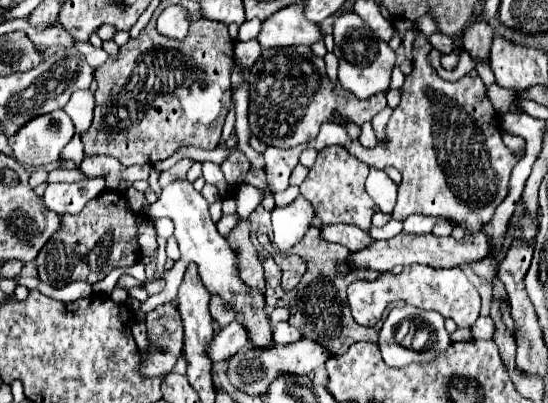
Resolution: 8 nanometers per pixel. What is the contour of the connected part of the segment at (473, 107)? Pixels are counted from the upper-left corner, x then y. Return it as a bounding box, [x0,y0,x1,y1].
[306,29,520,233]

